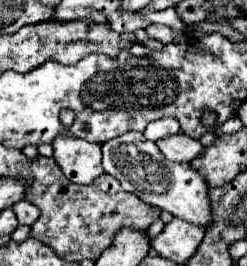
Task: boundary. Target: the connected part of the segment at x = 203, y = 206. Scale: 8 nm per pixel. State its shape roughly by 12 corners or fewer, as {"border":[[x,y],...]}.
{"border":[[141,132],[105,142],[103,168],[127,192],[203,228],[207,180],[167,164]]}

